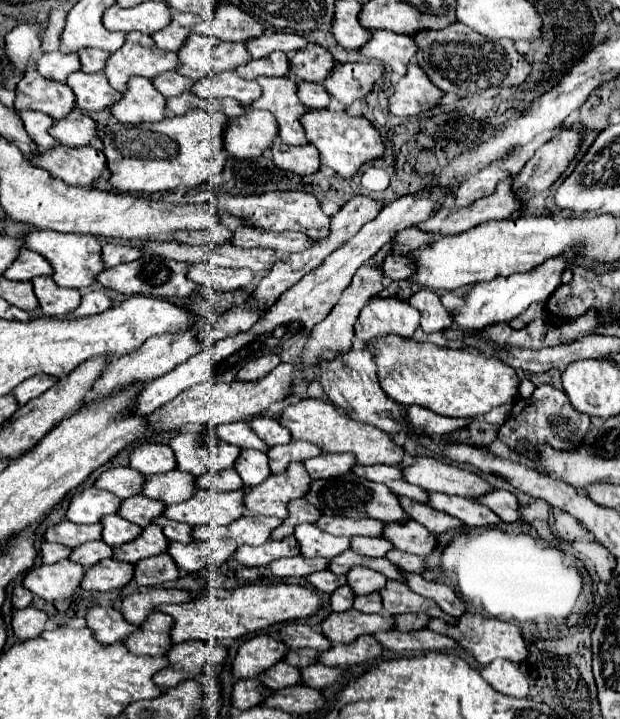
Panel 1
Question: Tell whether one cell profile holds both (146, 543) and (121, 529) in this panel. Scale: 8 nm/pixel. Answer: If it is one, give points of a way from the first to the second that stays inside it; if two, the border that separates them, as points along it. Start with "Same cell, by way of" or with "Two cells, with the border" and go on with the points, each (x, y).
Two cells, with the border (113, 548), (118, 545), (128, 544), (130, 541), (135, 541), (143, 533), (143, 528)

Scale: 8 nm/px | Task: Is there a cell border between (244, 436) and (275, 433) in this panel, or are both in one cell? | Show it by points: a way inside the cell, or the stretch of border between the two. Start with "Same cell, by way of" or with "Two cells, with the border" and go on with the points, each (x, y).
Two cells, with the border (248, 421), (255, 434), (263, 442), (266, 442), (269, 448)

